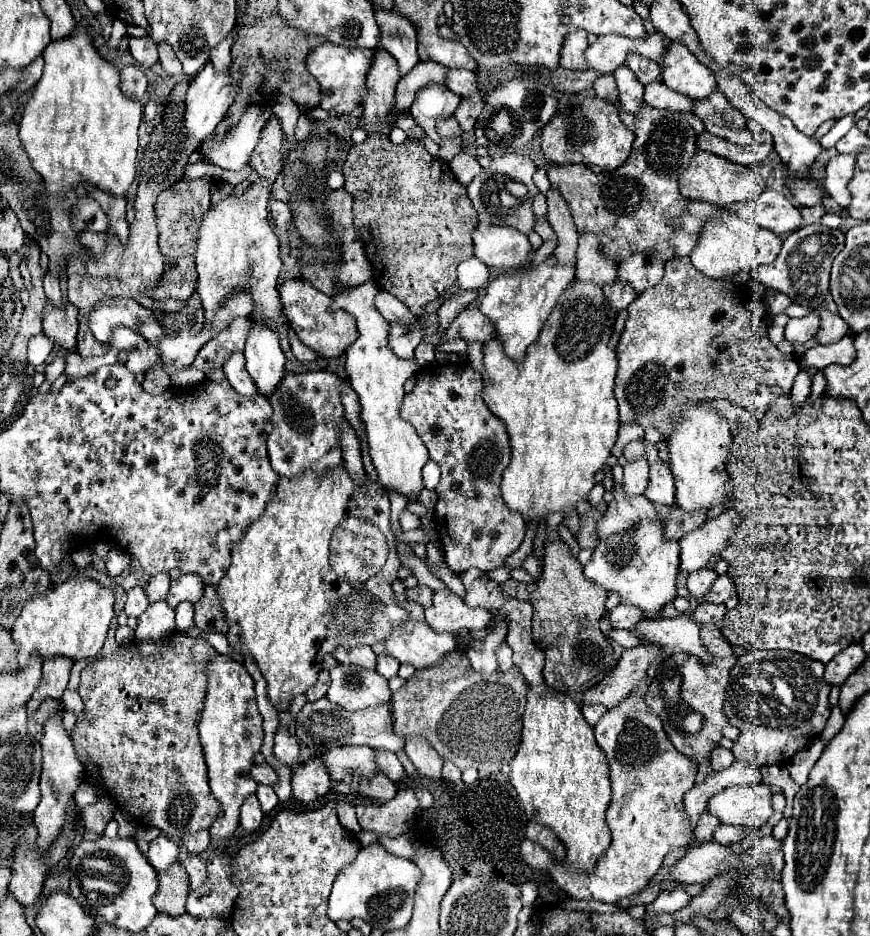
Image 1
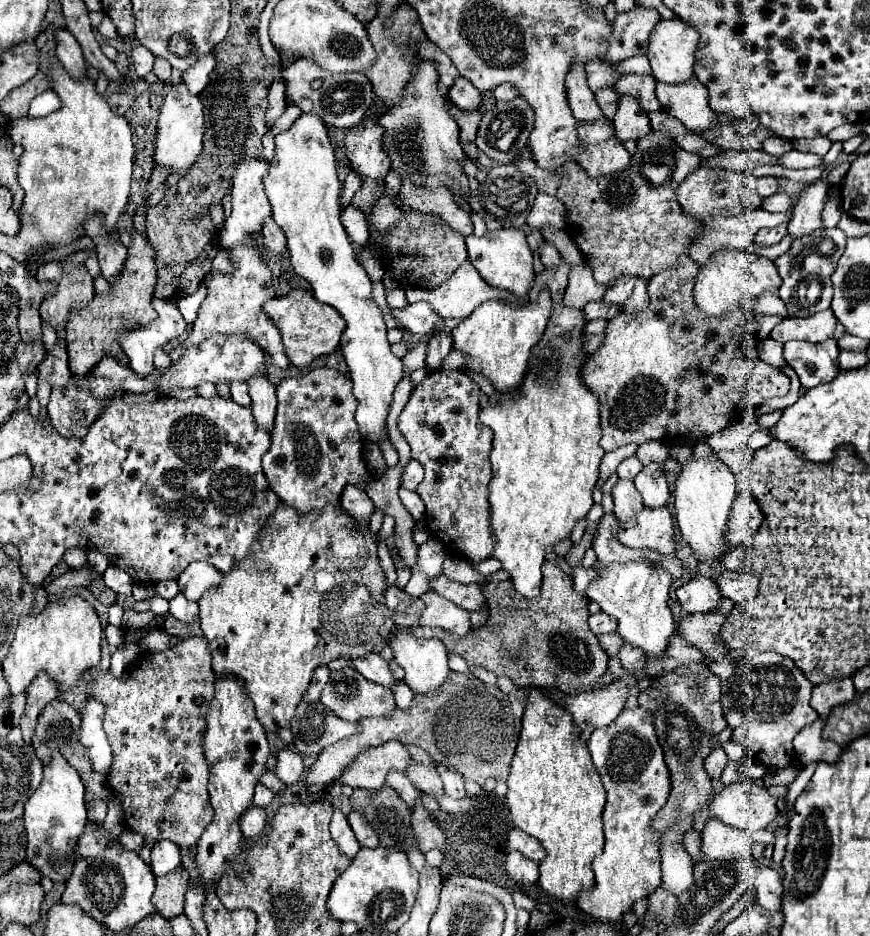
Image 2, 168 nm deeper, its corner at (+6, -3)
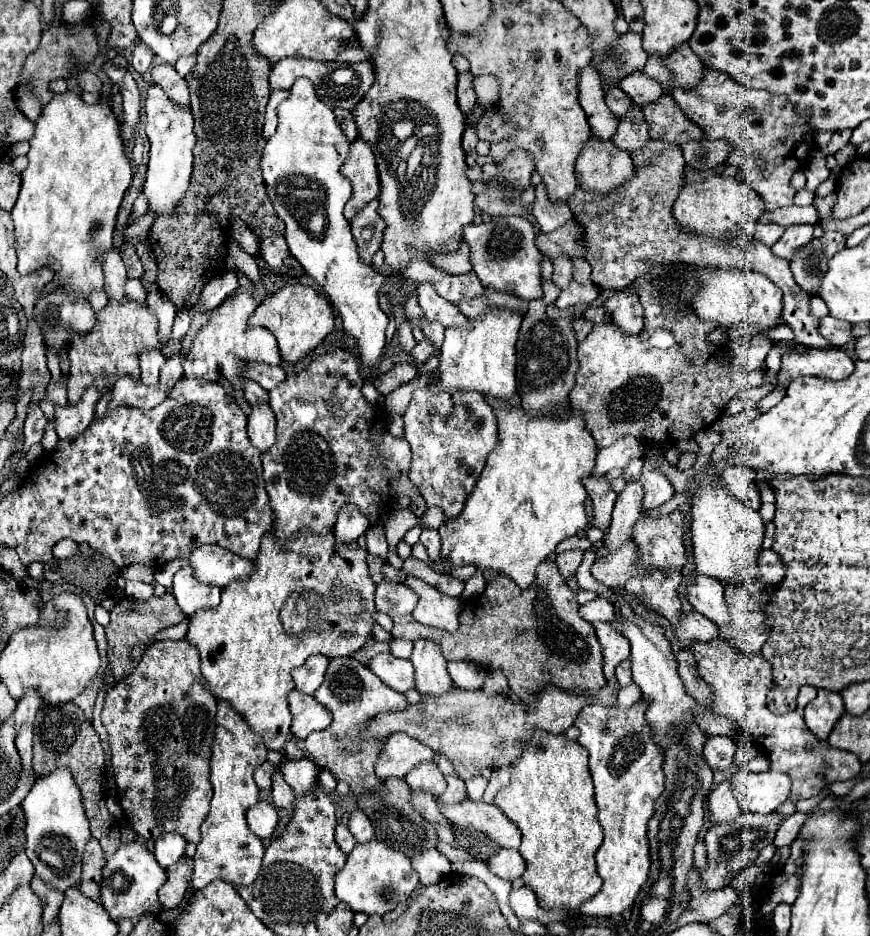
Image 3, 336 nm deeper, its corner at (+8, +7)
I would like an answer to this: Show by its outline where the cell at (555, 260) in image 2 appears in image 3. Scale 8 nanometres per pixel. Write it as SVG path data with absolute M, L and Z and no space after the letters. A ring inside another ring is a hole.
M554 258L552 260L554 264L554 276L552 276L552 282L560 288L560 290L566 290L568 284L572 282L572 262L568 262L568 258Z

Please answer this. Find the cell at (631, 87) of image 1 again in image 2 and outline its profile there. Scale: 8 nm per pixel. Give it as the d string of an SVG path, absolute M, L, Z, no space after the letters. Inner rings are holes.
M620 94L618 112L612 120L616 128L616 136L620 142L624 140L638 140L640 136L646 136L650 132L650 120L644 108L634 100L630 94Z

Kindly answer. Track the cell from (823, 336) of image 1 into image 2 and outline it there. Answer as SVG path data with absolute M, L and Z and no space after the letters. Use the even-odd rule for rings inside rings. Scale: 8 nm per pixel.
M834 338L826 342L796 342L792 348L784 348L784 360L796 370L802 386L814 388L822 382L838 376L838 344Z

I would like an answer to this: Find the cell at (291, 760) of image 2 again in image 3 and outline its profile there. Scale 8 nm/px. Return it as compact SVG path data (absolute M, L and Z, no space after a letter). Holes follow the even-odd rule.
M302 758L298 762L284 760L280 770L284 774L284 780L294 790L294 794L298 794L296 798L302 798L300 794L306 794L306 792L312 792L314 790L318 772L316 772L316 764L310 758Z

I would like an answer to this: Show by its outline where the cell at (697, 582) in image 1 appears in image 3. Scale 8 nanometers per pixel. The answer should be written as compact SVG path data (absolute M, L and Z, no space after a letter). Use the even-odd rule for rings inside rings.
M694 574L686 584L686 596L694 610L704 614L718 628L730 624L728 606L724 600L724 586L720 586L716 580Z

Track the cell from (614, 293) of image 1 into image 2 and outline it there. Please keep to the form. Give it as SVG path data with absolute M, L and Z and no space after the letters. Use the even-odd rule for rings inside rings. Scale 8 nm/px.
M594 300L594 302L590 302L590 304L584 306L584 314L586 314L588 320L596 320L596 318L610 320L618 312L620 310L616 308L616 304L604 304L604 300Z

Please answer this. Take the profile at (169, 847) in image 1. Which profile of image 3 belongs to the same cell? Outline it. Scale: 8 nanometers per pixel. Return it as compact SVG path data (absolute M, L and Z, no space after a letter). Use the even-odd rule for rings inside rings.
M160 834L160 838L154 842L154 856L160 862L160 866L170 868L184 856L186 840L180 834Z

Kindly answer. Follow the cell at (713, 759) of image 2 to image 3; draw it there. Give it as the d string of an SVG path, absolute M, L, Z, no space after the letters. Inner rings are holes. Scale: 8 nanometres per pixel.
M710 736L704 744L704 758L712 770L726 770L734 762L736 742L728 736Z

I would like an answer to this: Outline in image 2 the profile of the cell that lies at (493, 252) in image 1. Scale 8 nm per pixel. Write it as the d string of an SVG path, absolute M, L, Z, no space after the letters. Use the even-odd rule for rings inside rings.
M502 228L502 230L492 232L490 236L470 234L470 236L466 236L466 248L468 248L470 262L474 264L474 268L480 272L480 276L490 286L510 290L516 296L526 294L526 290L530 288L530 282L534 278L534 270L532 270L532 250L530 250L522 230Z

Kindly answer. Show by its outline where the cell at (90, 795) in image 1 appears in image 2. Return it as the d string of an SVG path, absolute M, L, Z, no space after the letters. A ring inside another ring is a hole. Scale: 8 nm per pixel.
M97 800L91 804L87 804L88 819L99 825L104 821L107 811L107 802L104 800Z

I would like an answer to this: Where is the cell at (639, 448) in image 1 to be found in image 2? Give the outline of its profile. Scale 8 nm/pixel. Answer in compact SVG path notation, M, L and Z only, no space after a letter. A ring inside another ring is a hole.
M630 456L630 458L626 458L626 460L618 466L616 474L618 474L620 478L634 478L640 470L642 470L642 462L638 460L638 456Z

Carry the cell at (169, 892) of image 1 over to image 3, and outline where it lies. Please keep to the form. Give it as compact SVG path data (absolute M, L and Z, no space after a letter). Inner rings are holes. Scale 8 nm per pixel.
M182 856L176 866L168 868L168 880L158 890L158 898L164 908L174 908L182 902L188 882L192 878L192 870L194 870L194 862L188 856Z

